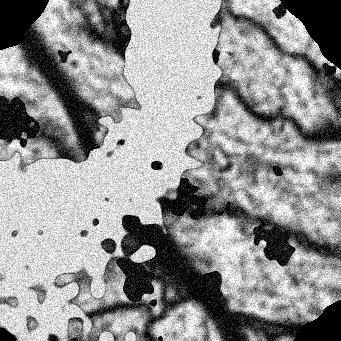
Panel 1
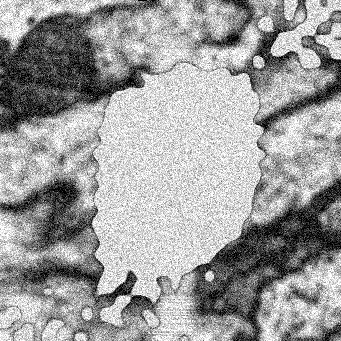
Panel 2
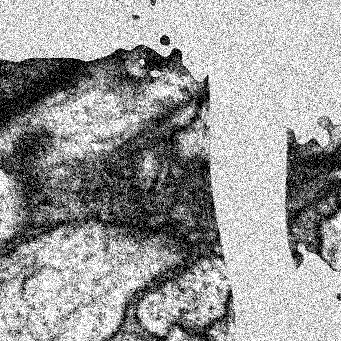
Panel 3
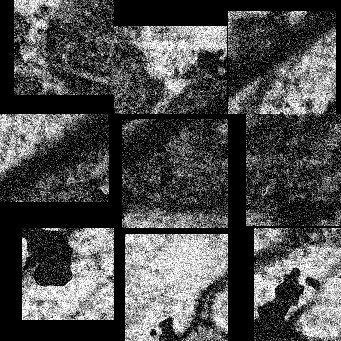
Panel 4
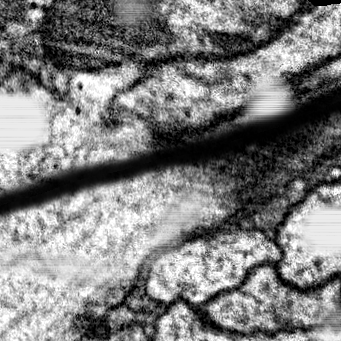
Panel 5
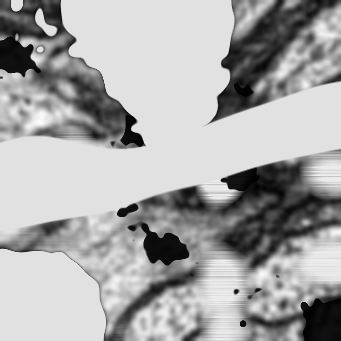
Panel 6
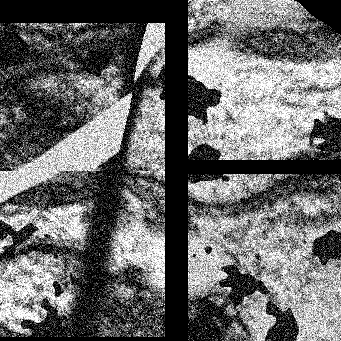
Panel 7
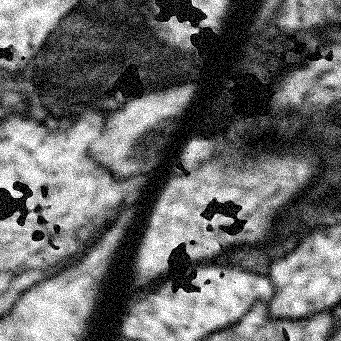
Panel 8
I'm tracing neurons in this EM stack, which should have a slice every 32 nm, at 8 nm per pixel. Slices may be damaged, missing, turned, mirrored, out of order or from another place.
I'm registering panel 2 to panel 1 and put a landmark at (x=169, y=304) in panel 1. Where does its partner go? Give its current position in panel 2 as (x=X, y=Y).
(x=254, y=312)

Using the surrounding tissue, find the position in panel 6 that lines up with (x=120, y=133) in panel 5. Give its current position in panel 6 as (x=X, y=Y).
(x=64, y=84)

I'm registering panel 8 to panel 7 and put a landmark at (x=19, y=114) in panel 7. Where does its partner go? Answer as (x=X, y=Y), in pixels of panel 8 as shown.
(x=286, y=134)

